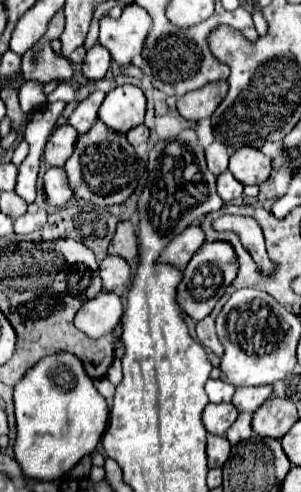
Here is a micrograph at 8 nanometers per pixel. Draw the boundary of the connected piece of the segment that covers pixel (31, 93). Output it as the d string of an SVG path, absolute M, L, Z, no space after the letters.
M25 80L19 88L19 102L21 102L21 110L25 114L43 106L47 102L47 96L43 92L43 84L37 80Z

